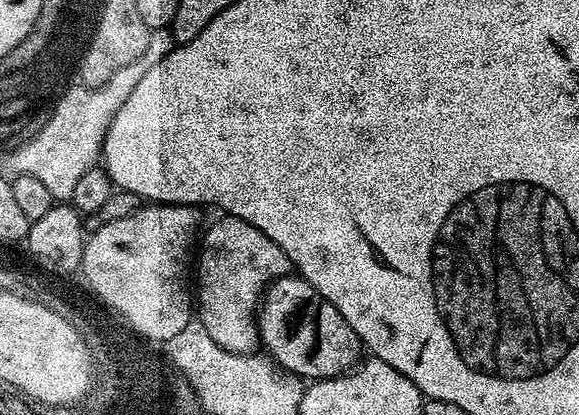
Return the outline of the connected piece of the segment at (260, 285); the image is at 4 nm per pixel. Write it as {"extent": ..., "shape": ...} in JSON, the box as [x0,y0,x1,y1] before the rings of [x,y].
{"extent":[195,215,290,355],"shape":[[[233,215],[221,217],[206,233],[201,256],[195,259],[195,315],[203,329],[207,329],[211,341],[236,355],[254,354],[259,347],[256,318],[265,288],[290,271],[287,253],[283,253],[267,233]]]}

